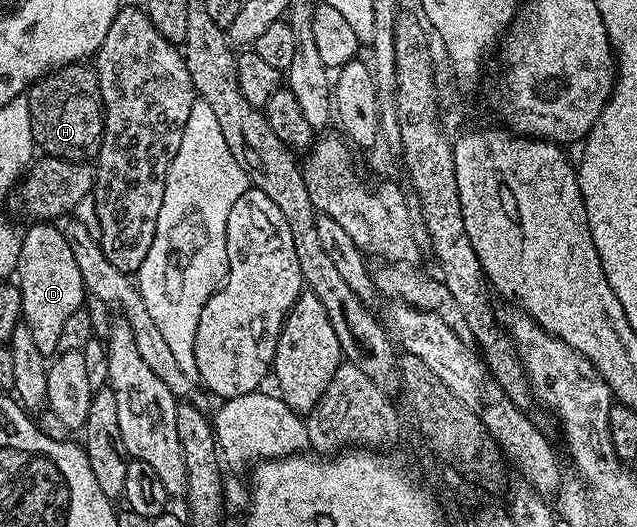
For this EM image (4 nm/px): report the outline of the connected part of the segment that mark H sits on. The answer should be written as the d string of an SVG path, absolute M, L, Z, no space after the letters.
M91 64L62 65L45 73L40 80L32 82L26 96L32 139L41 154L63 161L83 162L99 154L100 142L104 139L104 104L100 98L98 75Z

